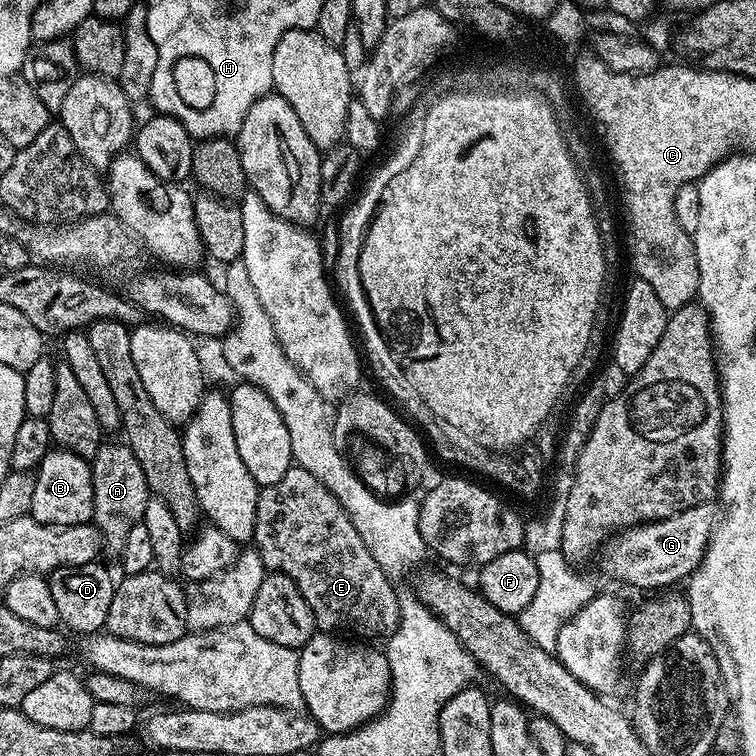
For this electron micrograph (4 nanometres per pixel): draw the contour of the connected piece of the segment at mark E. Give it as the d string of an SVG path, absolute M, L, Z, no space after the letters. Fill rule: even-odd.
M293 466L286 470L286 474L282 474L279 482L263 485L259 493L256 503L255 551L260 553L260 561L269 573L283 572L295 582L314 614L317 629L332 634L340 630L336 628L345 628L363 638L368 628L376 628L376 624L380 624L381 638L394 635L400 624L401 597L396 597L392 589L393 581L384 573L382 566L374 562L374 554L366 542L362 542L362 534L358 534L354 522L350 522L344 508L330 495L328 488L322 486L322 482L318 482L310 470Z

